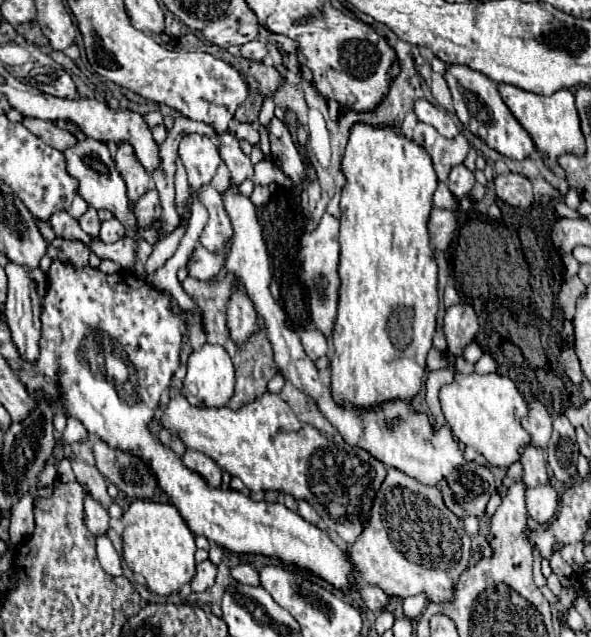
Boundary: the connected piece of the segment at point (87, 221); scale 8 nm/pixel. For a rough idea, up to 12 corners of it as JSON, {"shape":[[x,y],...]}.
{"shape":[[93,207],[85,211],[79,225],[87,235],[99,235],[99,217]]}

